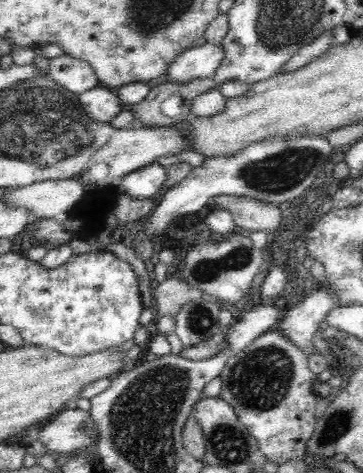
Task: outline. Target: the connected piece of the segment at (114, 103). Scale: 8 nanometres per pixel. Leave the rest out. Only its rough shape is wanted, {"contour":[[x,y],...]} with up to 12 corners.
{"contour":[[108,88],[77,95],[94,123],[108,123],[124,109]]}

